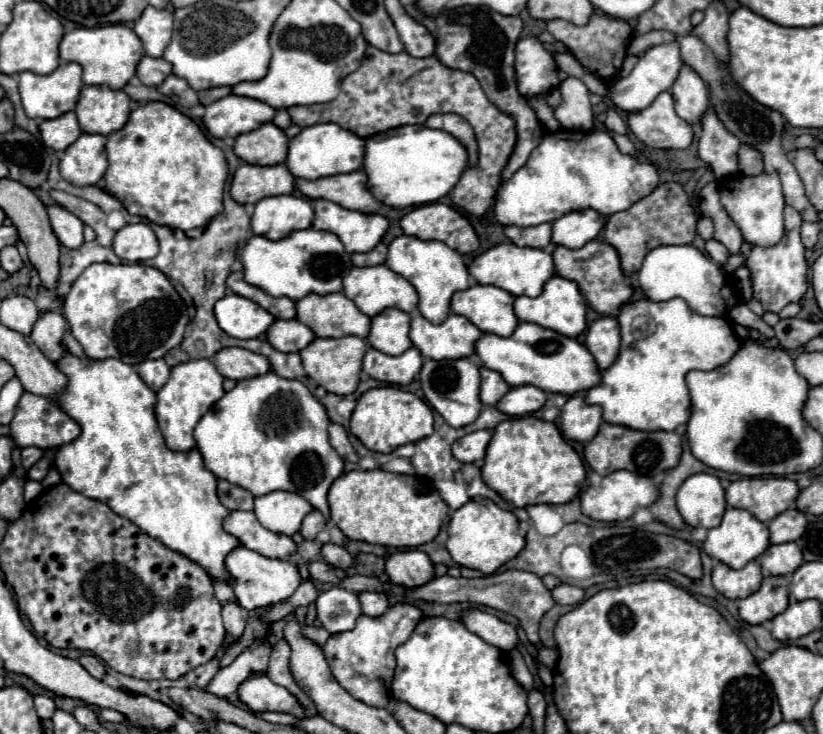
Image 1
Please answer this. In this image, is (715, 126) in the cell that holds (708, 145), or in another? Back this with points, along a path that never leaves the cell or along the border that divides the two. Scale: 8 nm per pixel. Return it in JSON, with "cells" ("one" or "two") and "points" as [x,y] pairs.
{"cells":"one","points":[[707,140]]}

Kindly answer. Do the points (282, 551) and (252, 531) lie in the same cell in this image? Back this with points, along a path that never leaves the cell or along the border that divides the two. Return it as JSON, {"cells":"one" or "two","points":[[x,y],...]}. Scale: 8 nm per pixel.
{"cells":"one","points":[[258,528]]}

